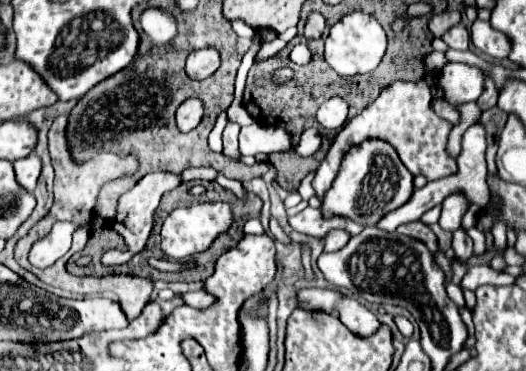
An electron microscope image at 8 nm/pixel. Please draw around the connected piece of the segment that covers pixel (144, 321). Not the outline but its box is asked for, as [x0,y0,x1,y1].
[96,301,166,343]

